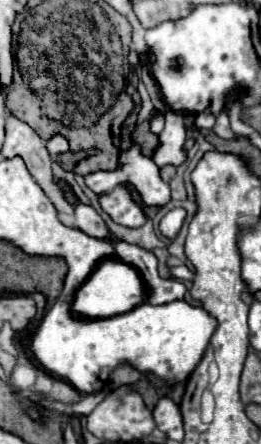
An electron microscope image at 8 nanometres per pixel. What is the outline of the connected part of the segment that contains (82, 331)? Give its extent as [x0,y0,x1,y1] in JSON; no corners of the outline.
[31,293,215,393]

